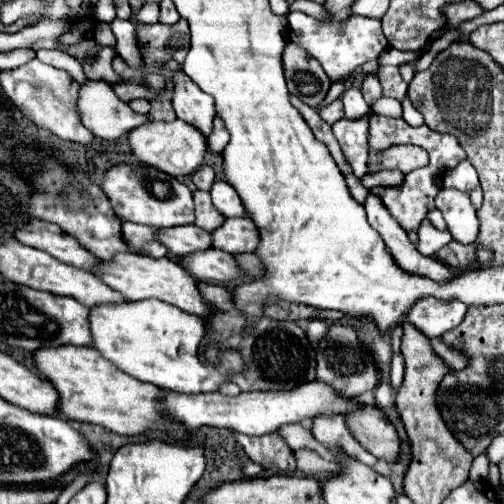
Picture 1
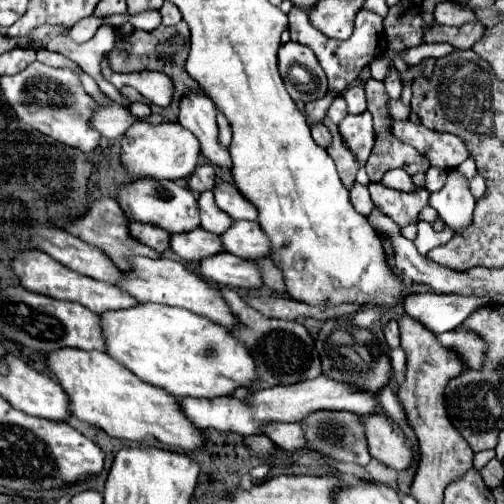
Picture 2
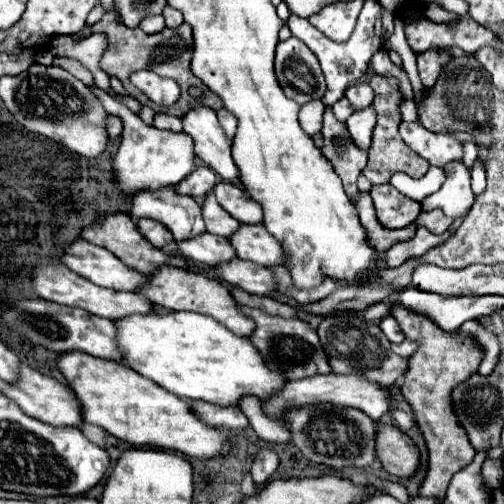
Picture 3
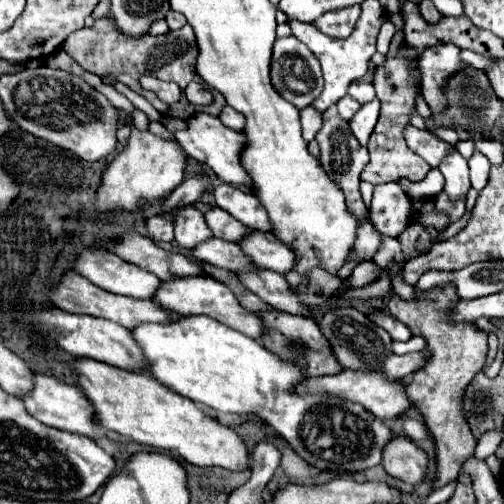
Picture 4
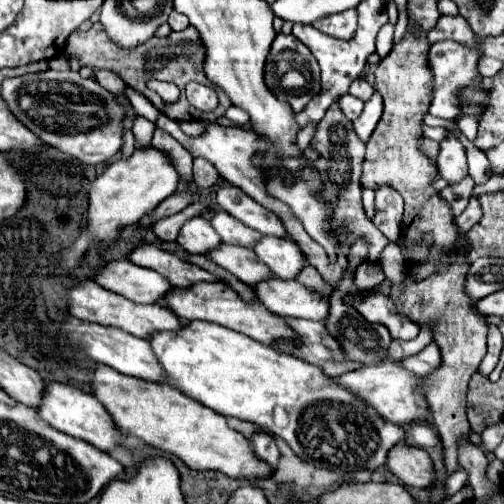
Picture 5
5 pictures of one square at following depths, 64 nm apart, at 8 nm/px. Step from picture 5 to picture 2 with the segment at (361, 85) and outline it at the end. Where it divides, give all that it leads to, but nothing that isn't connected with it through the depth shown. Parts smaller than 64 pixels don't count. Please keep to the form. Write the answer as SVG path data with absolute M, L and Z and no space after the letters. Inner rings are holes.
M350 86L342 96L348 102L350 114L358 114L358 112L366 110L366 92L362 86Z

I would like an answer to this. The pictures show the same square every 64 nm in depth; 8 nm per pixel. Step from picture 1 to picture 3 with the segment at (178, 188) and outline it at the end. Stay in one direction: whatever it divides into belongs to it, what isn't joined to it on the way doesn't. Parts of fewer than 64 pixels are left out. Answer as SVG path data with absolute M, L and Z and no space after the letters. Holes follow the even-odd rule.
M162 188L158 192L138 192L132 196L132 216L134 218L154 218L168 226L174 240L190 240L206 232L202 210L190 196L180 196L176 190Z

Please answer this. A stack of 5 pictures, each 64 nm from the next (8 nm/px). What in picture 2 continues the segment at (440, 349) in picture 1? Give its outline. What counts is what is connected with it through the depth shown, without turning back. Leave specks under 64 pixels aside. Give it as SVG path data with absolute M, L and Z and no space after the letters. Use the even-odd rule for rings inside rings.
M456 328L448 334L440 334L438 340L456 350L456 354L466 362L468 368L472 370L482 370L484 366L484 358L488 354L488 344L484 342L484 338L480 338L474 330L468 328Z

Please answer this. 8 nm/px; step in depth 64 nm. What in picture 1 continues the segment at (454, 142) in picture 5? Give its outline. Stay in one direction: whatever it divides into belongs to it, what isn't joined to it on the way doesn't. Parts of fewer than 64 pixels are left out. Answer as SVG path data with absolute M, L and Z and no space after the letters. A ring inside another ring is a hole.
M440 188L434 200L436 208L442 212L448 232L454 240L462 244L472 244L478 236L478 218L476 208L470 202L470 196L466 192L460 192L456 188Z

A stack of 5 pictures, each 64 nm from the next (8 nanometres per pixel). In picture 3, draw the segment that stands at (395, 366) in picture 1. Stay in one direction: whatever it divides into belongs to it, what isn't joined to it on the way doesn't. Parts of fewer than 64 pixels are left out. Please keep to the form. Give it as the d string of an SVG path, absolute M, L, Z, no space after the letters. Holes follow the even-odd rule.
M404 340L402 344L392 344L392 351L401 356L402 358L408 358L412 355L412 352L416 352L416 348L418 348L418 344L414 342L414 340Z

